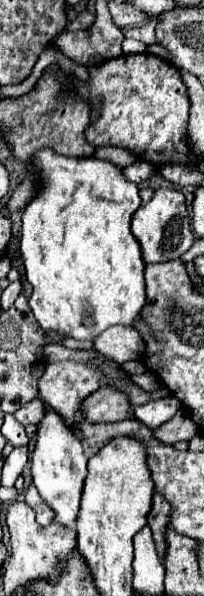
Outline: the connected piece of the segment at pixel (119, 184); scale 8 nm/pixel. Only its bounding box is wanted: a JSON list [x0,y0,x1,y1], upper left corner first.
[19,149,147,341]

